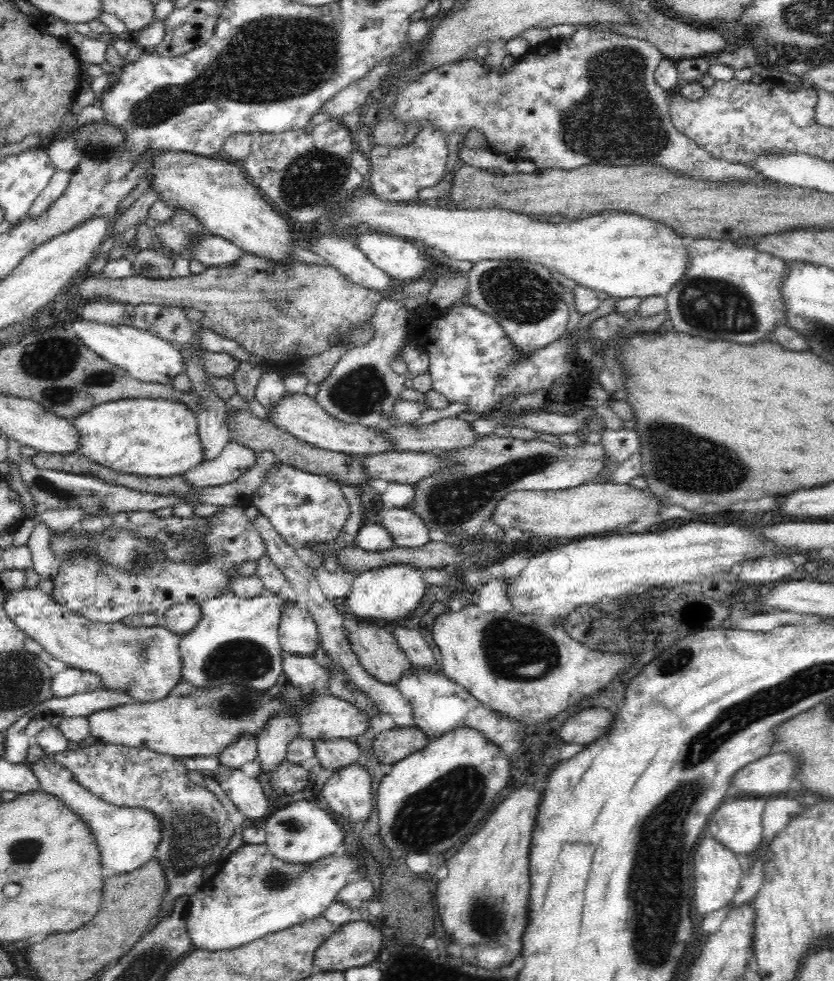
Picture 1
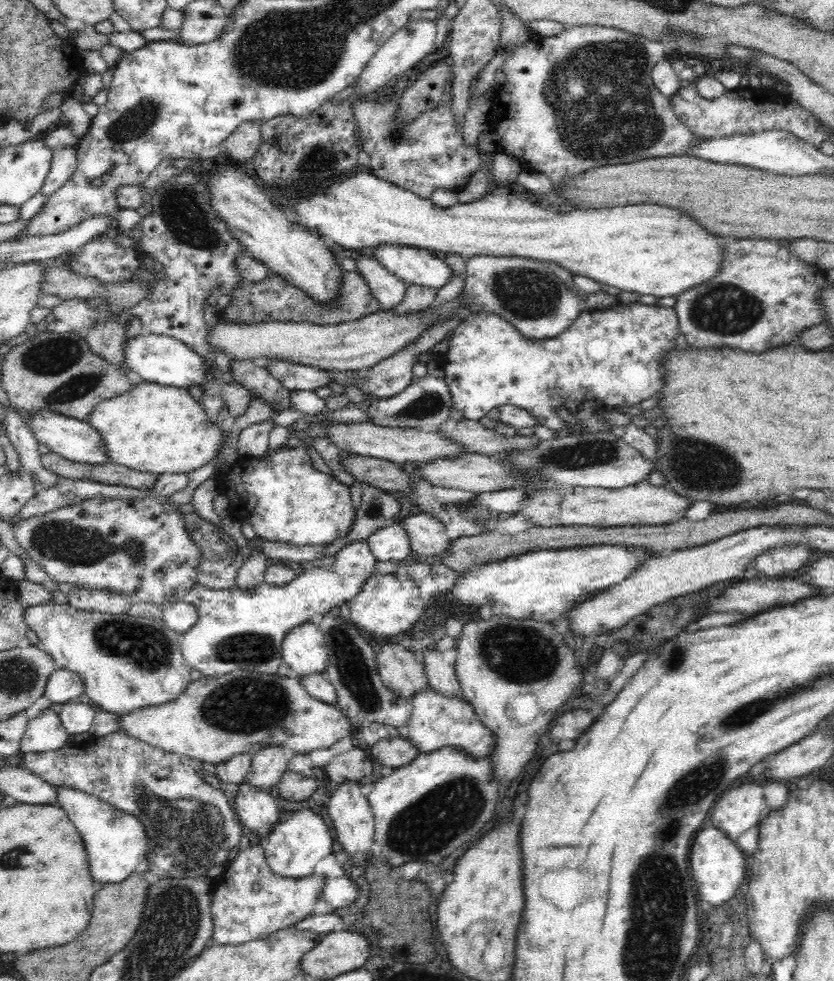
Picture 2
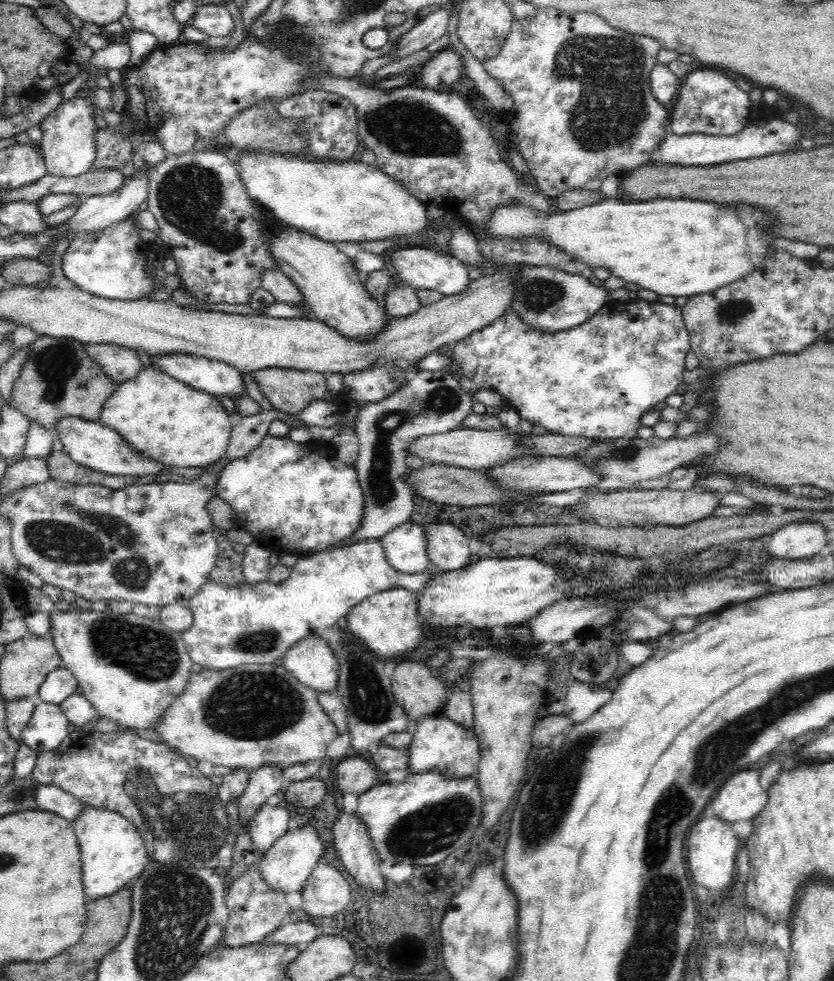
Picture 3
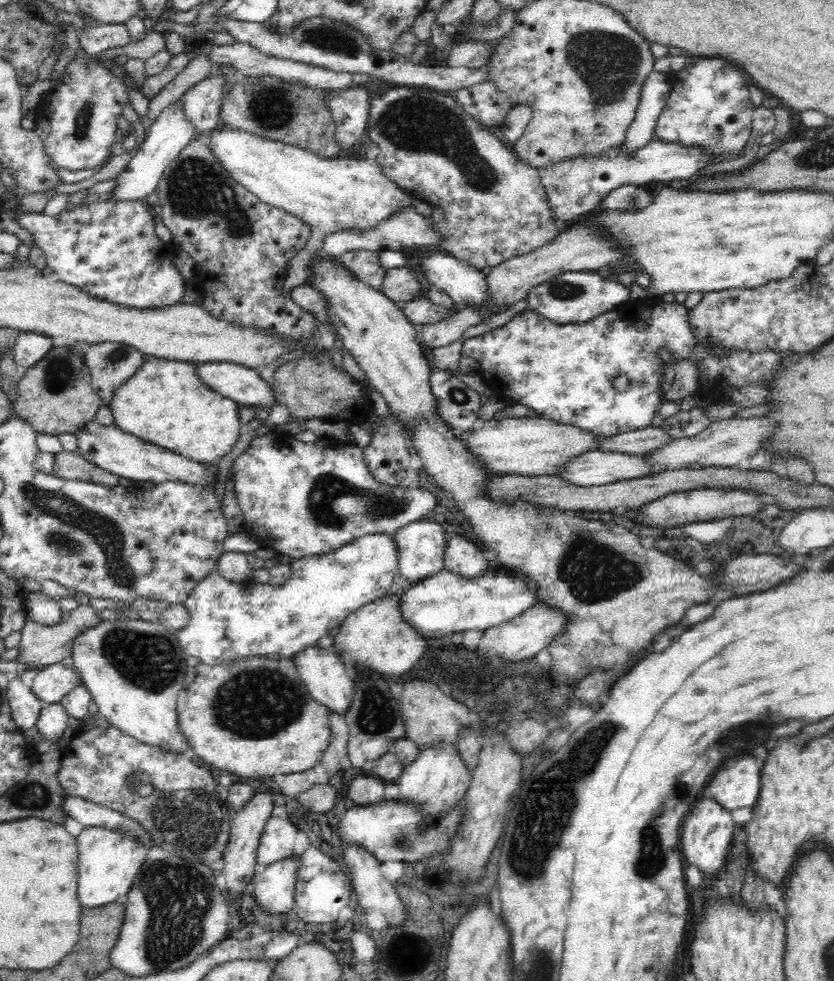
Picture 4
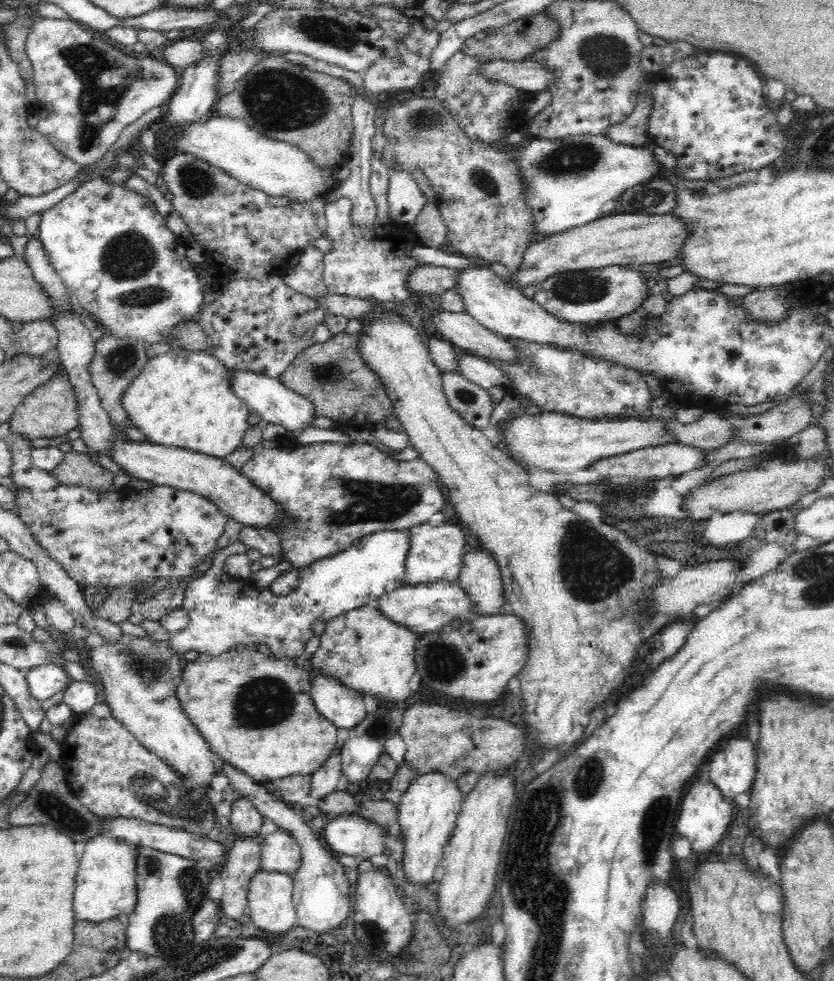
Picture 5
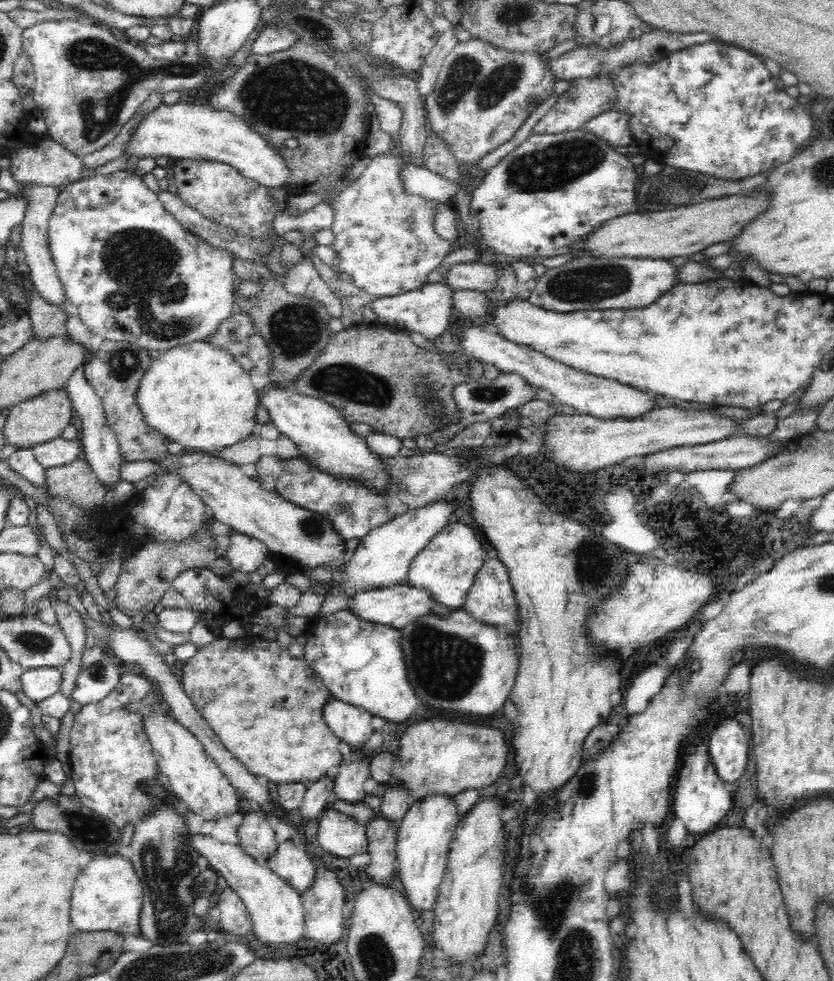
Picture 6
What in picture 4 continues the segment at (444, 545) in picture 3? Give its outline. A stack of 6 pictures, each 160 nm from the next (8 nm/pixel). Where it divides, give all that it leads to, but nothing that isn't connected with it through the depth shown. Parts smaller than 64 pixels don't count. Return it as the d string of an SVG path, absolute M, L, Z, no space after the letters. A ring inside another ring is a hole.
M454 534L444 550L444 569L466 578L478 578L486 572L488 562L478 544Z

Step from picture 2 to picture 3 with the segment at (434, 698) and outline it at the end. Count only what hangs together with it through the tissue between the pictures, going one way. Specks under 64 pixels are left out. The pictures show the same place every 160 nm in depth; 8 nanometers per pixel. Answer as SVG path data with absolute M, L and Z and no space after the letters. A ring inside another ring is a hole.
M443 712L426 716L415 724L408 744L409 765L412 774L441 772L446 777L468 777L477 774L480 762L480 743L473 728L464 728L450 720Z

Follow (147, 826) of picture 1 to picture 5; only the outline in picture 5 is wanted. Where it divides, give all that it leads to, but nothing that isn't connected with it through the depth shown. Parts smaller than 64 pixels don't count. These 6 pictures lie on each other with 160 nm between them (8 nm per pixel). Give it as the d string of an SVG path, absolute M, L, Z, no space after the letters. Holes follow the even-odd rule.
M101 833L86 840L79 849L79 869L73 906L76 920L103 922L115 917L125 919L136 906L137 848Z

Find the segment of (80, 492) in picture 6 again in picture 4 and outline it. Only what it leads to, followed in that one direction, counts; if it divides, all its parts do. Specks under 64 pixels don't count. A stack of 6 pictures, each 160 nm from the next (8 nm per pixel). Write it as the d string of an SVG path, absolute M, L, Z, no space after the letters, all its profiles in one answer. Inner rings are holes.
M64 450L54 456L51 473L58 478L71 481L90 481L96 484L106 485L109 488L118 485L120 479L115 474L102 470L96 465L92 465L92 463L88 462L88 459L85 459L77 452L65 452Z

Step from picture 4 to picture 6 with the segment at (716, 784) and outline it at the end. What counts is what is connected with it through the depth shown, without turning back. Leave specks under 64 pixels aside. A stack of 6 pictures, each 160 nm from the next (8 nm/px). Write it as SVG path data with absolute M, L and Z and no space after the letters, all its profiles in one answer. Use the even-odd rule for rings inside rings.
M734 718L718 720L714 732L710 732L709 757L720 780L738 784L748 764L749 739Z

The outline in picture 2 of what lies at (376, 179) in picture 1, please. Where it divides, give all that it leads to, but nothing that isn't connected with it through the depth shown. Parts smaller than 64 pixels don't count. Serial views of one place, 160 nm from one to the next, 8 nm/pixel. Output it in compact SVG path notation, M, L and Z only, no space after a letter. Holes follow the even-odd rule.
M450 99L440 102L431 111L418 115L411 123L404 123L402 119L395 118L399 104L394 100L390 102L366 102L358 100L354 104L353 115L358 120L357 126L362 132L358 135L362 140L361 150L366 151L370 157L369 170L376 177L386 182L395 183L402 190L412 191L420 198L430 198L434 188L460 191L470 178L480 169L480 150L476 146L466 148L462 139L462 127L458 126L454 111L451 109Z

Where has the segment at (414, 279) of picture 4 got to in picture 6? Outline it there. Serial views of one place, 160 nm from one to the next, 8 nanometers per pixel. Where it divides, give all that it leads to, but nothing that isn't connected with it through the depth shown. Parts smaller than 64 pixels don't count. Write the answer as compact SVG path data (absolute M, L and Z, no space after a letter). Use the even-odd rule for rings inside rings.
M488 262L457 263L450 266L442 280L452 290L486 292L494 290L499 273L504 267L495 267Z

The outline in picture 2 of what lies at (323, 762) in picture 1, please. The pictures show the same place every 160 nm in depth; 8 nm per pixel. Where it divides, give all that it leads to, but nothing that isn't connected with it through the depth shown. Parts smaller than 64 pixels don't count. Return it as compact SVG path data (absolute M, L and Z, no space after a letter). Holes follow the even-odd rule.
M355 745L333 756L325 770L332 786L352 780L360 782L364 774L371 774L372 760L362 746Z

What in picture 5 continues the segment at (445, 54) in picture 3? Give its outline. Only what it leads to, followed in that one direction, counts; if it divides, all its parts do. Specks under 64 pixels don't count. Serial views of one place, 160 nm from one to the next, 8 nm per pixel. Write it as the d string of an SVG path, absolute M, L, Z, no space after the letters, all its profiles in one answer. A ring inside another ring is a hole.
M538 13L529 17L515 19L513 23L504 27L493 28L487 32L488 40L480 40L482 46L464 46L464 54L480 54L480 58L492 60L500 59L505 61L524 61L526 56L534 50L544 48L559 38L559 24L550 15Z

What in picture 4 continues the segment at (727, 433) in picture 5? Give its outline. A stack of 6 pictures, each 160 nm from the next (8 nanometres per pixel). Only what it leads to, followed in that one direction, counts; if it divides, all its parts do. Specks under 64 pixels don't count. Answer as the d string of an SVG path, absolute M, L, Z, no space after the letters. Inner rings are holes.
M649 425L639 430L610 436L603 441L596 451L644 455L646 452L658 450L670 442L673 442L673 439L661 427L652 428Z

